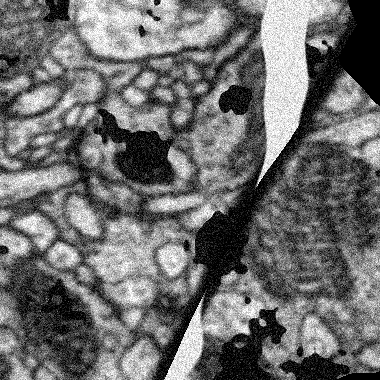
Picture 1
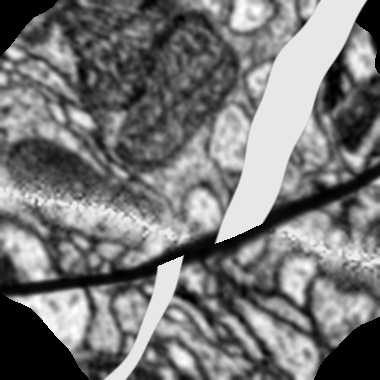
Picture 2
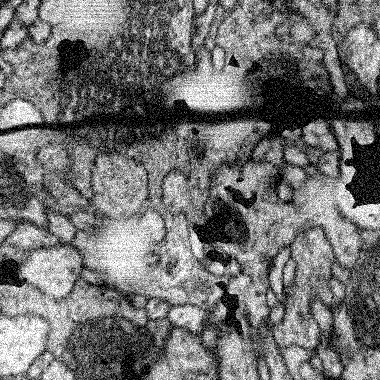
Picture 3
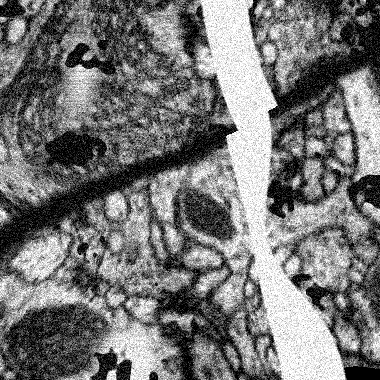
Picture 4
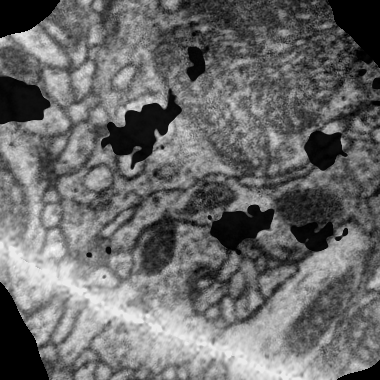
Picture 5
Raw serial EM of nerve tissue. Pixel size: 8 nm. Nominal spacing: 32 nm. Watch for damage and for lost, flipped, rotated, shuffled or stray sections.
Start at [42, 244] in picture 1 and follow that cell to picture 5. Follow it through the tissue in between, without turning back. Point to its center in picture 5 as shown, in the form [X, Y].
[54, 247]

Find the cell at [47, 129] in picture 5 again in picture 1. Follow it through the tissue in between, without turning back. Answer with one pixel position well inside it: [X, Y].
[142, 364]

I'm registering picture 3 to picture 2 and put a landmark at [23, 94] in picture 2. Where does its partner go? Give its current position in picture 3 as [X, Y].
[228, 26]

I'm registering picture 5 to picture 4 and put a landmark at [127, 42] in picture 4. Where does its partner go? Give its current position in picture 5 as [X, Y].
[316, 81]

